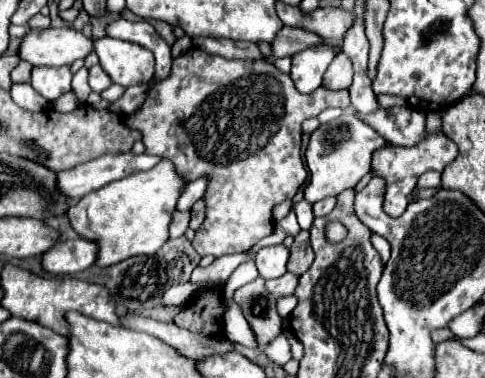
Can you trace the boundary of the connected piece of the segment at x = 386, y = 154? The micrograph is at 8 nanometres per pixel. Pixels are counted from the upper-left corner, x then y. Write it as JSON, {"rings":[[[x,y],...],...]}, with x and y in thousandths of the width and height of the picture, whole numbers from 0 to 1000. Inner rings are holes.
{"rings":[[[911,352],[903,357],[882,357],[866,384],[858,389],[816,389],[816,384],[800,384],[784,399],[771,405],[767,415],[767,463],[771,468],[788,468],[796,479],[796,505],[792,505],[792,558],[804,574],[825,574],[837,553],[837,542],[845,537],[841,516],[849,511],[854,489],[845,474],[866,468],[878,452],[911,452],[944,405],[944,389]]]}

